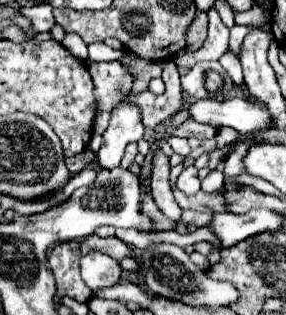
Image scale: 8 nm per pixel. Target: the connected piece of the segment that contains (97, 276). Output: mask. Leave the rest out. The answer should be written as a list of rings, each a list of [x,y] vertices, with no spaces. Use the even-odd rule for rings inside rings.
[[[91,252],[89,256],[81,258],[81,276],[91,290],[103,290],[115,286],[121,280],[121,274],[123,270],[119,262],[101,252],[99,254]]]

